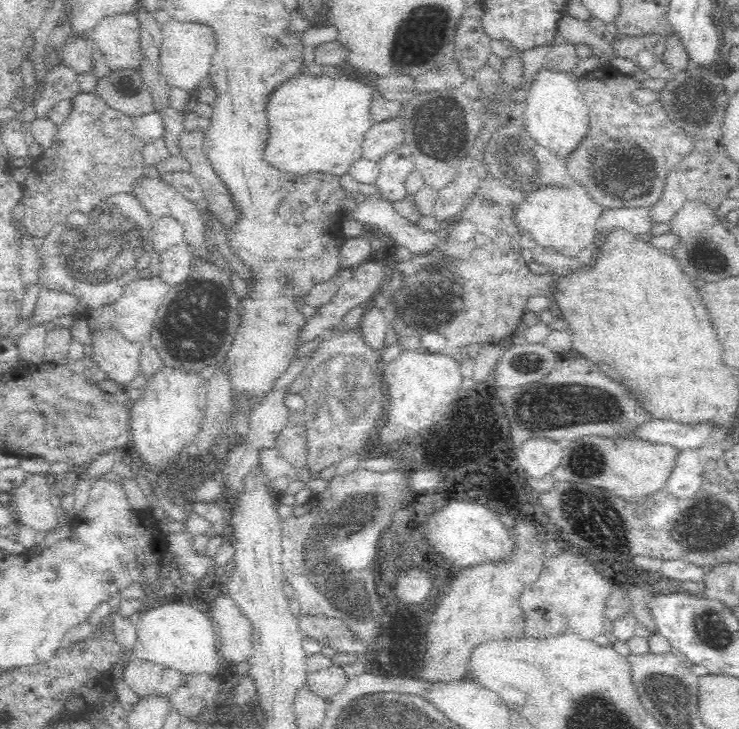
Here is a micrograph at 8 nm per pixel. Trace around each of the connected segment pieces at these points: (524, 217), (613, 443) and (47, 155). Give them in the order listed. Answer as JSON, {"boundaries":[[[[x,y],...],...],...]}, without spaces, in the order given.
{"boundaries":[[[[578,184],[566,190],[550,187],[550,190],[532,192],[526,202],[516,207],[515,222],[522,233],[528,234],[538,246],[552,246],[562,256],[574,258],[582,248],[594,244],[598,234],[598,219],[603,210],[590,200],[588,192]]],[[[585,436],[564,444],[560,464],[551,472],[556,482],[570,482],[570,474],[582,478],[588,486],[612,492],[624,498],[630,504],[646,502],[654,492],[662,490],[676,468],[680,450],[660,444],[642,444],[642,442],[622,439]]],[[[79,93],[74,99],[74,110],[70,112],[68,118],[63,124],[60,124],[60,132],[58,132],[58,136],[56,136],[55,142],[48,146],[44,151],[44,156],[41,159],[30,160],[29,166],[31,168],[31,179],[26,183],[28,186],[24,186],[22,190],[24,190],[24,198],[22,198],[22,206],[24,206],[24,224],[26,224],[26,228],[28,228],[28,232],[32,234],[30,238],[46,238],[48,236],[49,231],[54,228],[57,224],[62,223],[66,220],[67,216],[71,212],[80,212],[82,214],[88,214],[88,212],[96,212],[94,208],[100,204],[100,202],[104,202],[106,198],[112,198],[114,194],[122,194],[124,196],[132,195],[135,196],[136,188],[138,182],[142,180],[148,180],[148,172],[146,172],[146,164],[144,164],[144,158],[142,156],[142,149],[146,146],[146,144],[141,140],[139,133],[136,131],[136,128],[133,124],[133,117],[124,112],[119,112],[118,110],[114,110],[114,108],[110,108],[108,104],[102,99],[100,99],[97,94],[82,94]]]]}

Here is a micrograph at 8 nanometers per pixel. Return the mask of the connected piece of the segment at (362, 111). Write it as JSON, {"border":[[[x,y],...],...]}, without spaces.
{"border":[[[343,69],[340,76],[314,74],[302,70],[290,80],[282,83],[270,98],[267,106],[270,120],[270,142],[266,147],[266,161],[274,164],[276,169],[290,173],[327,173],[341,177],[349,173],[350,166],[362,157],[362,142],[364,134],[372,129],[370,104],[372,96],[378,93],[378,86],[373,82],[356,79],[353,72]]]}

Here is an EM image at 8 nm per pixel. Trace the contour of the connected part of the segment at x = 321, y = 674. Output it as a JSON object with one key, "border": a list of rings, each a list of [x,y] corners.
{"border":[[[332,665],[328,668],[309,673],[304,686],[322,700],[328,702],[333,699],[336,693],[339,693],[349,679],[344,675],[345,670],[338,665]]]}

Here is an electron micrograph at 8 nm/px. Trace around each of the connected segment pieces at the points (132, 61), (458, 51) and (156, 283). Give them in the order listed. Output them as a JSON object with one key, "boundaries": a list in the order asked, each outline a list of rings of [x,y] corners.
{"boundaries":[[[[132,13],[101,19],[90,38],[95,42],[97,54],[112,71],[130,70],[139,74],[143,57],[140,27]]],[[[474,18],[462,20],[455,36],[453,56],[460,61],[468,79],[470,79],[472,70],[487,62],[491,53],[491,38],[482,21],[474,20]]],[[[156,278],[130,282],[118,302],[114,304],[114,312],[118,318],[118,330],[130,340],[140,342],[150,336],[154,328],[154,320],[168,286]]]]}

